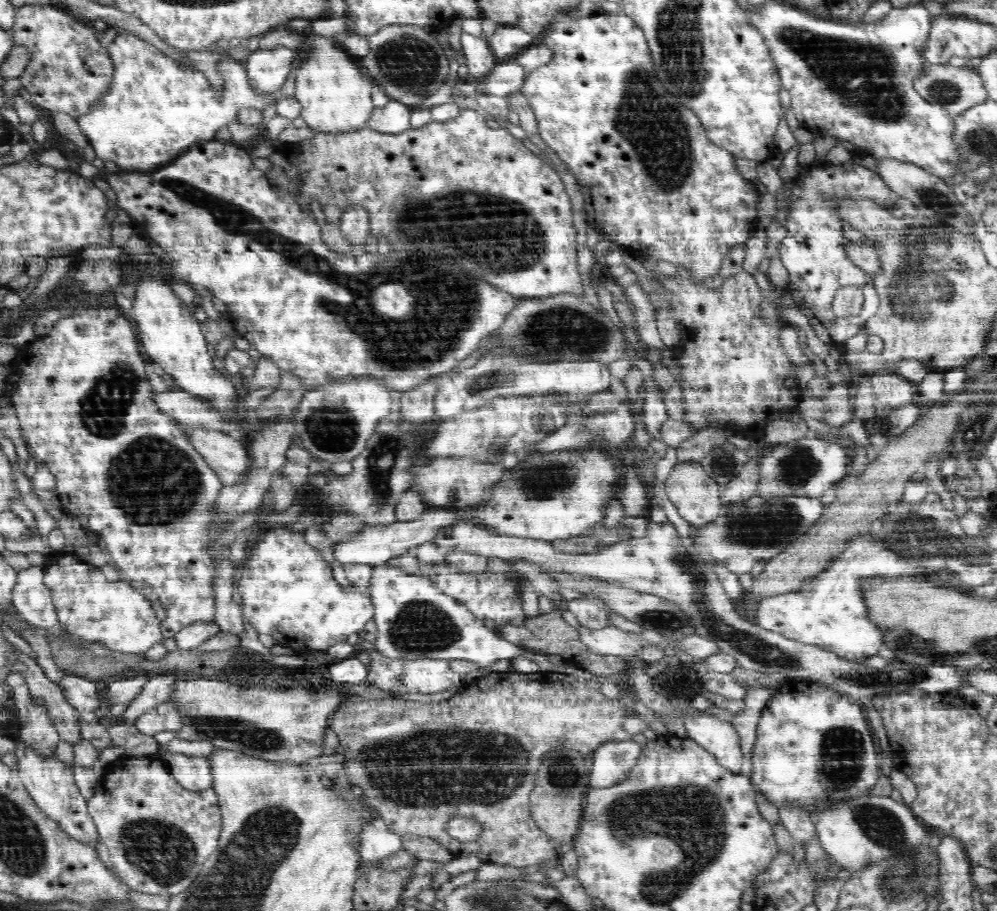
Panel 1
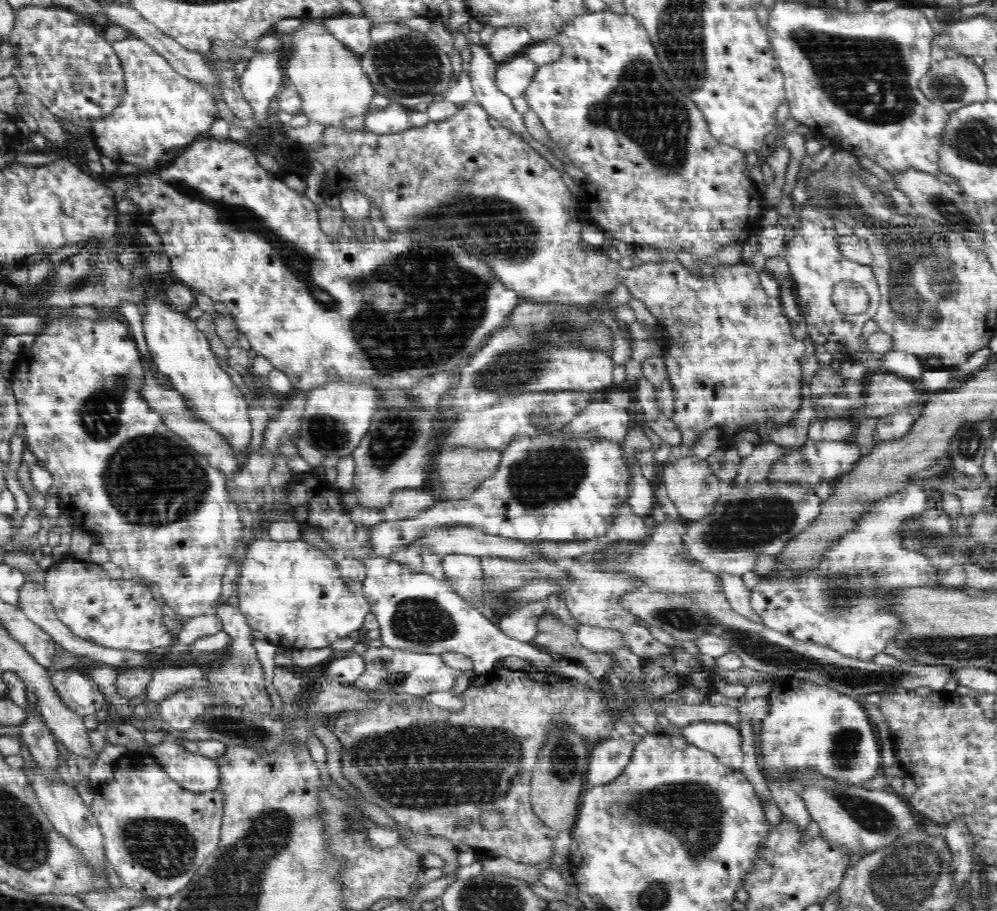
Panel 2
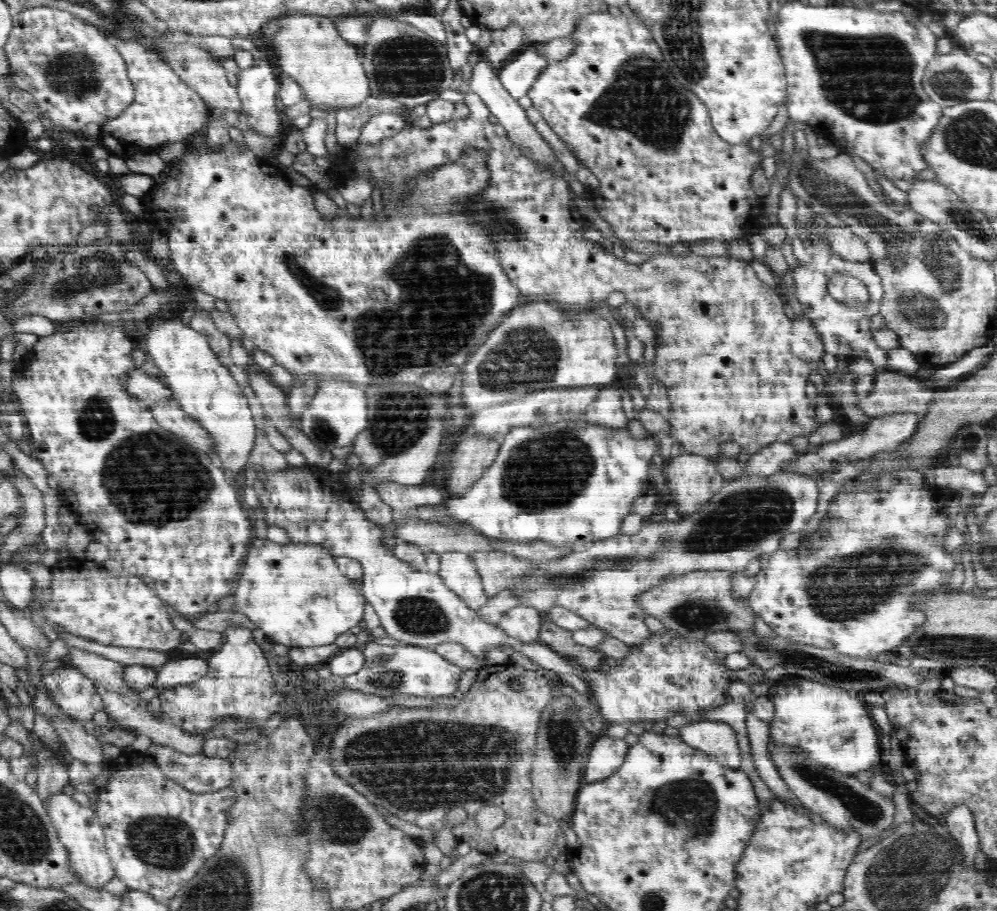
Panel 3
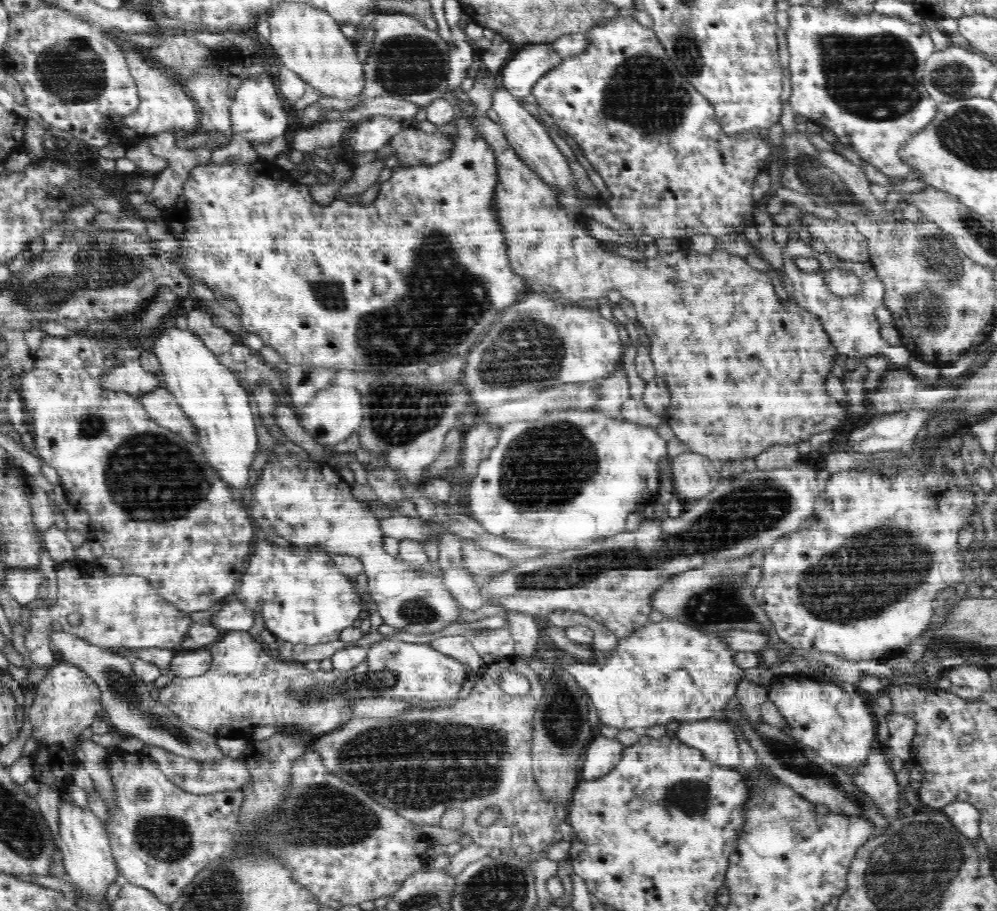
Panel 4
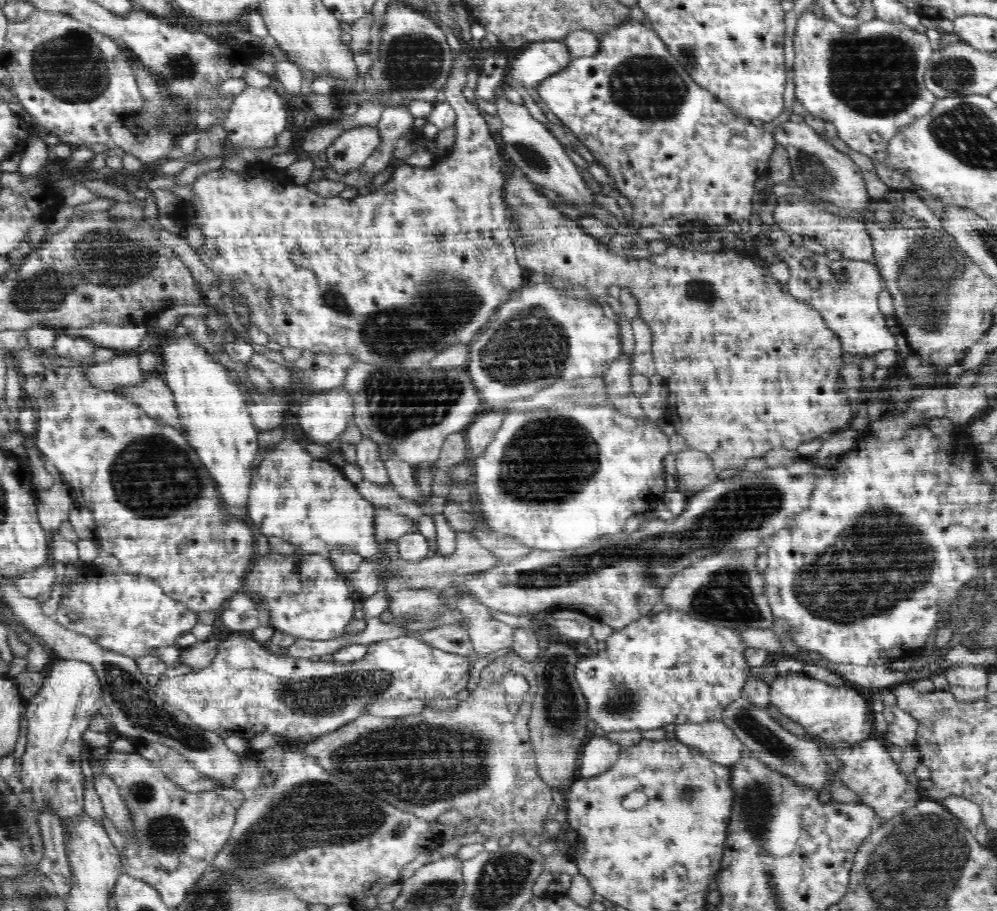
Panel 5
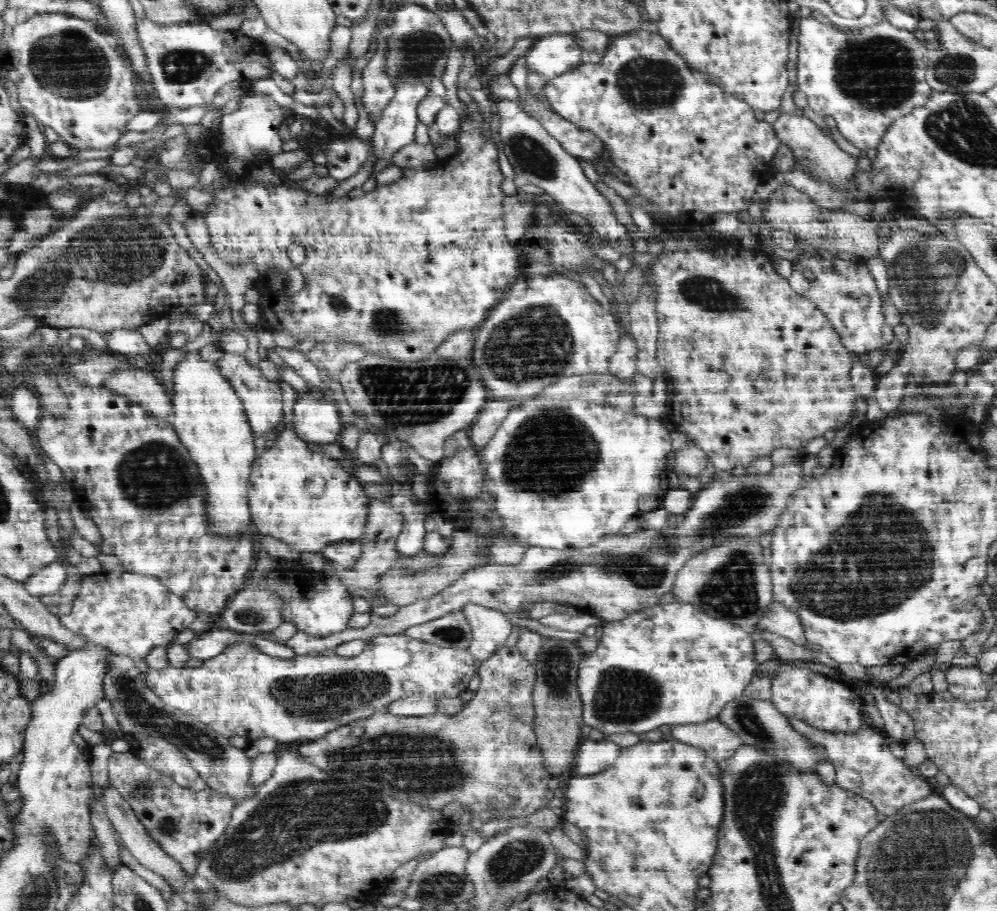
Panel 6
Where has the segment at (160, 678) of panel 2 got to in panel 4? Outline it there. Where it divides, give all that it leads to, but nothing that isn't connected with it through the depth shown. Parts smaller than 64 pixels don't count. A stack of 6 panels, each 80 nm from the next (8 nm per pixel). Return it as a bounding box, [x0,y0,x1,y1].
[164,646,211,678]

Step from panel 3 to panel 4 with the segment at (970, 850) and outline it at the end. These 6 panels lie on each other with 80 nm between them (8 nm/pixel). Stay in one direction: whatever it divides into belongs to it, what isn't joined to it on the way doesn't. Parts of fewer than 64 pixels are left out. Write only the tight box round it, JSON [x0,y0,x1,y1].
[943,802,981,846]

